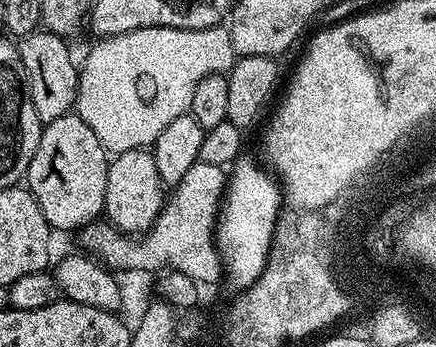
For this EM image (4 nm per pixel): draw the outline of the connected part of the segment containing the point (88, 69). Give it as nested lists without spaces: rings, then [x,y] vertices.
[[[222,25],[208,29],[136,29],[132,33],[102,37],[97,42],[80,63],[76,113],[110,153],[149,148],[171,121],[189,112],[193,93],[202,78],[229,72],[236,62],[229,30]]]

